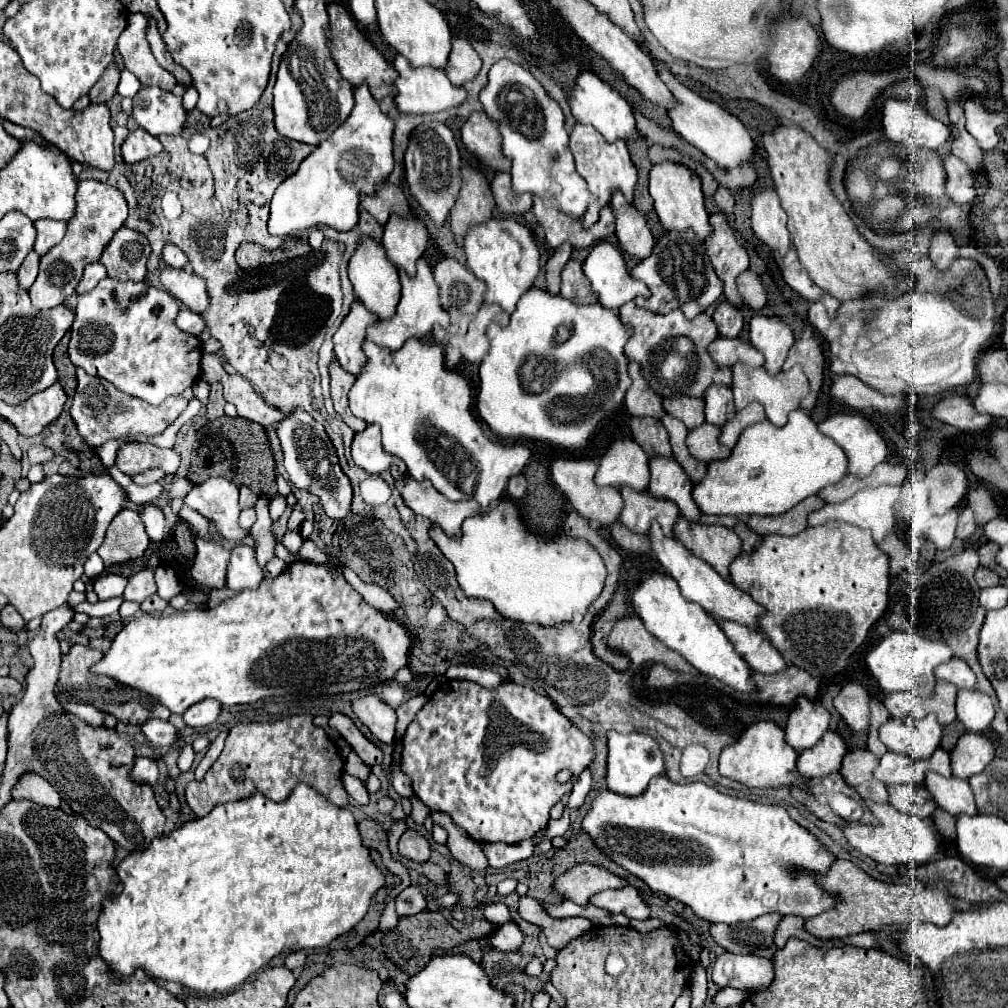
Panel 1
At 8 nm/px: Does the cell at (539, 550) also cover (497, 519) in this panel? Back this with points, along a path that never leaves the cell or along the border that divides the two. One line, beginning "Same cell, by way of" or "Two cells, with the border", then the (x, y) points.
Same cell, by way of (526, 554)

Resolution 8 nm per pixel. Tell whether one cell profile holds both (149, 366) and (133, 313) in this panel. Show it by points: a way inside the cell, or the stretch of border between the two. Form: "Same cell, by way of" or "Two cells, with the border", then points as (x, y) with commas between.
Same cell, by way of (136, 340)

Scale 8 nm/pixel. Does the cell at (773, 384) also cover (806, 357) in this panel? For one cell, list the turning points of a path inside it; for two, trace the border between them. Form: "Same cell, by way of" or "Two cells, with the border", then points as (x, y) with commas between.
Two cells, with the border (782, 370), (789, 370), (795, 365), (801, 365), (807, 376), (810, 385), (809, 394), (802, 398), (800, 408)

